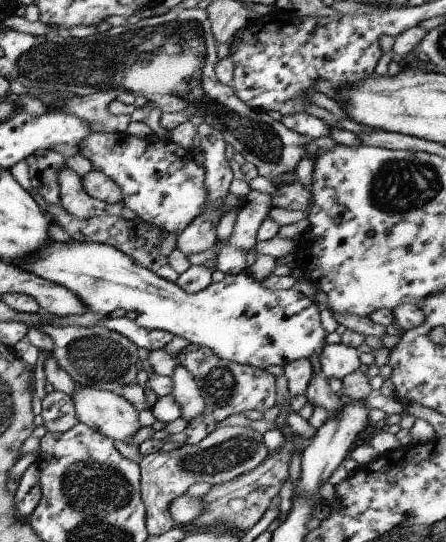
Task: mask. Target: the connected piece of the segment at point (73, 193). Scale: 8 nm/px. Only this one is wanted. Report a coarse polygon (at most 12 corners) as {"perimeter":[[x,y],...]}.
{"perimeter":[[66,165],[59,170],[59,204],[87,219],[125,212],[83,191],[81,177]]}

